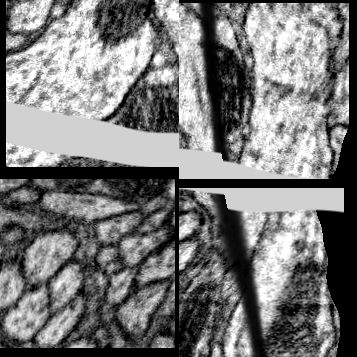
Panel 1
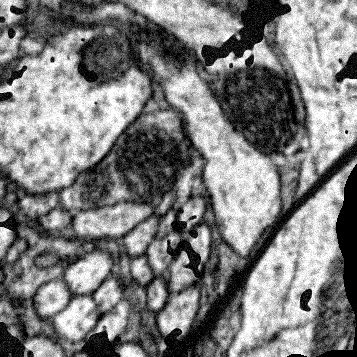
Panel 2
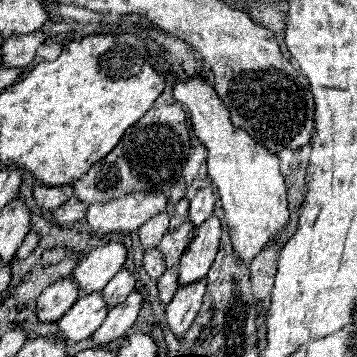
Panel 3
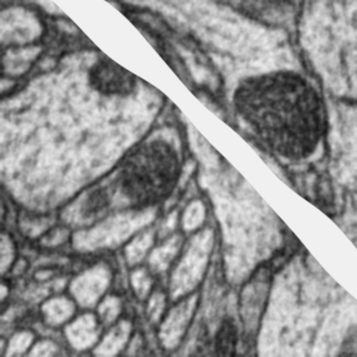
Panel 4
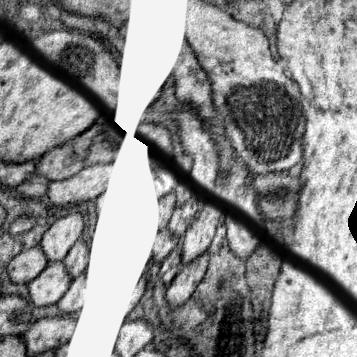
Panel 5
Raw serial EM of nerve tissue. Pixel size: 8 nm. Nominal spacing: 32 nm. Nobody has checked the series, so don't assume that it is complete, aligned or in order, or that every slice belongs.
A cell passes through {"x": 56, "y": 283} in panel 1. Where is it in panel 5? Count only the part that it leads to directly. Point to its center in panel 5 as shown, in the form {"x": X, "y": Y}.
{"x": 78, "y": 258}

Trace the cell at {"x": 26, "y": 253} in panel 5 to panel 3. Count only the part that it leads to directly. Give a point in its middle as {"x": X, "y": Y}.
{"x": 57, "y": 300}

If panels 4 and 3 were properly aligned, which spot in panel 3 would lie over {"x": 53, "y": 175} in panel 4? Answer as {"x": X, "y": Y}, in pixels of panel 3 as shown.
{"x": 67, "y": 151}

